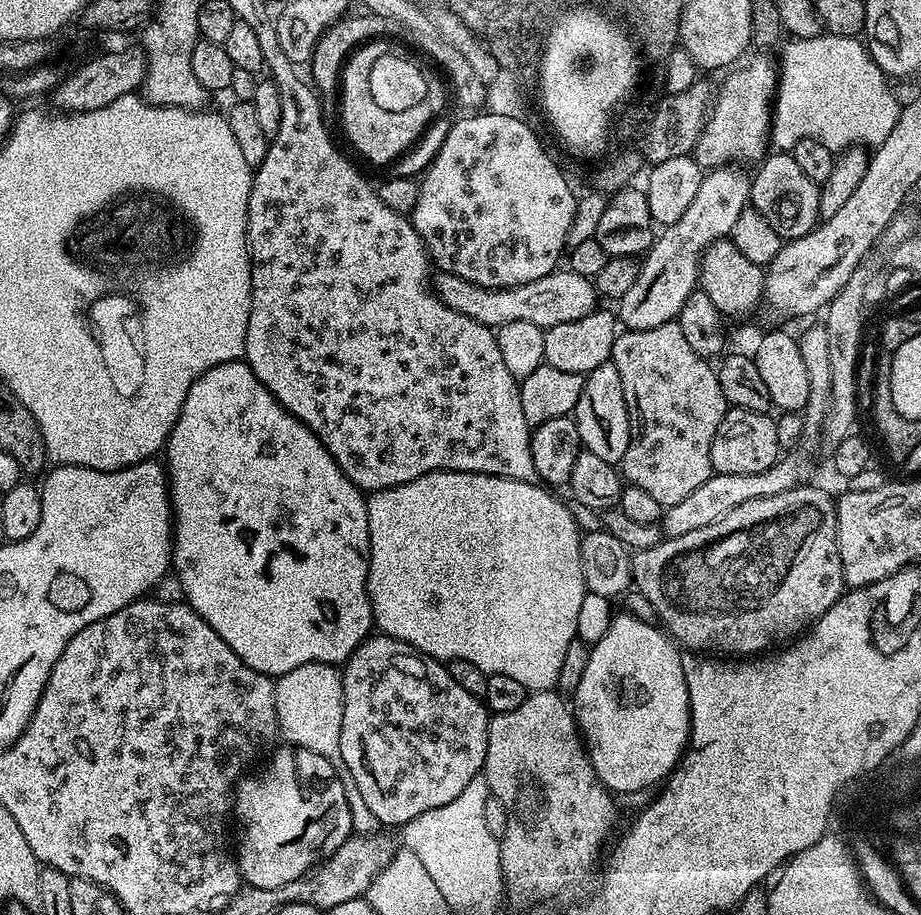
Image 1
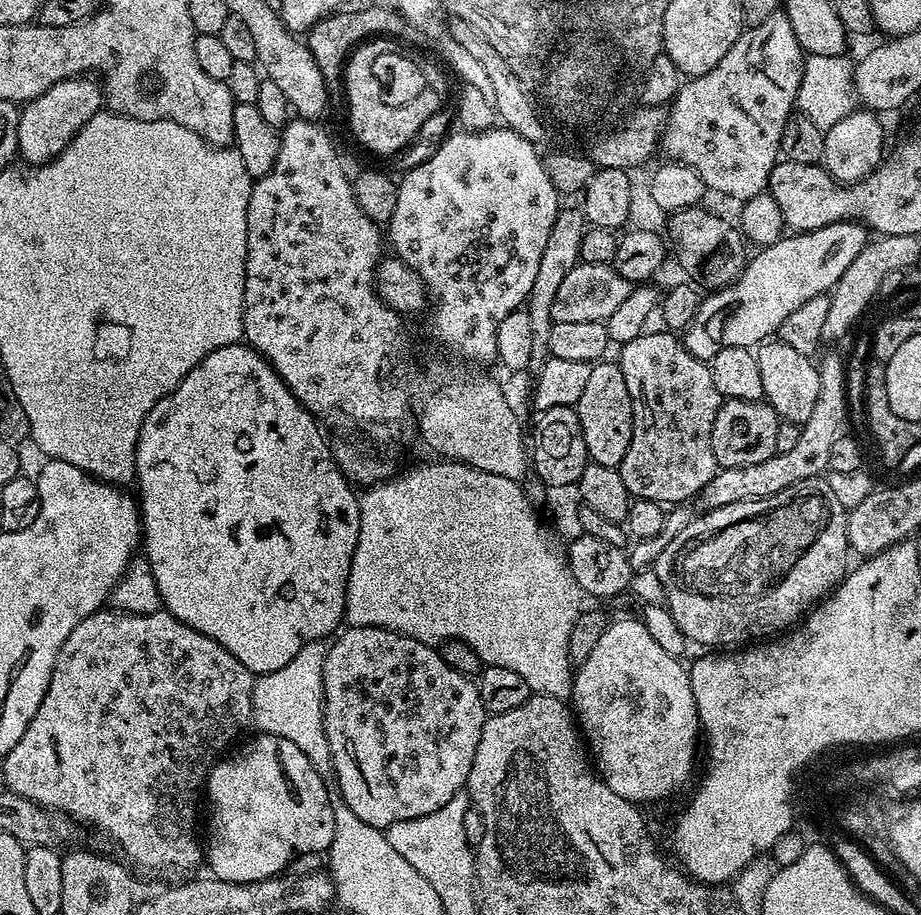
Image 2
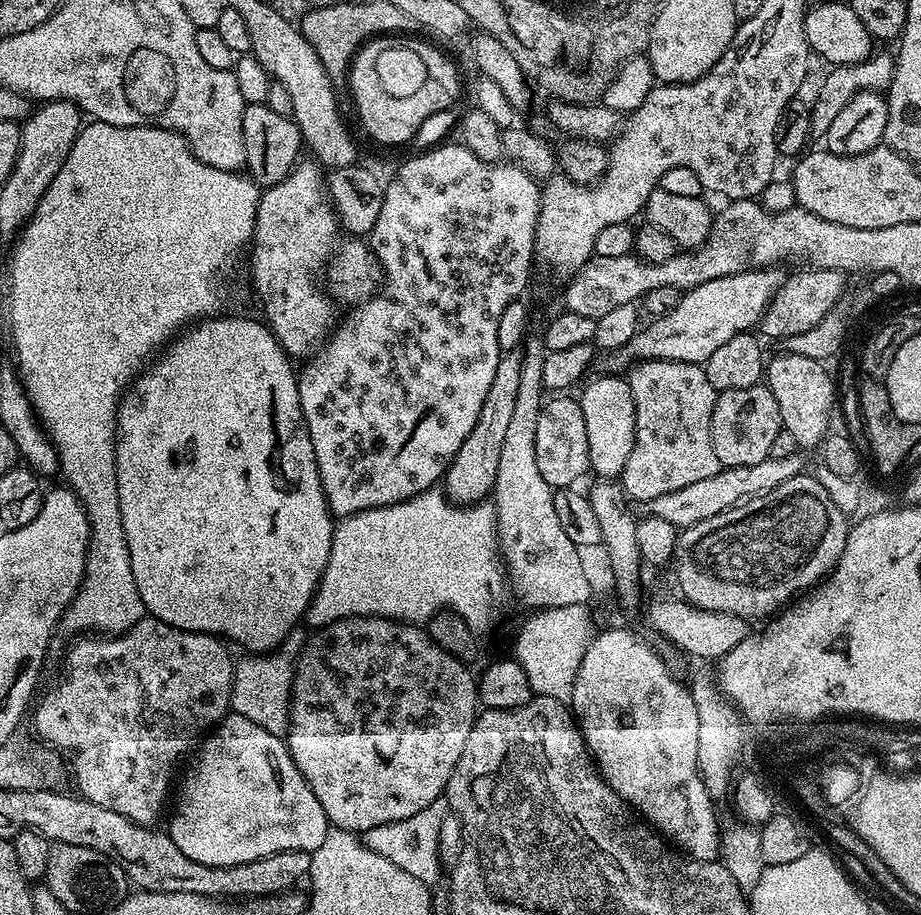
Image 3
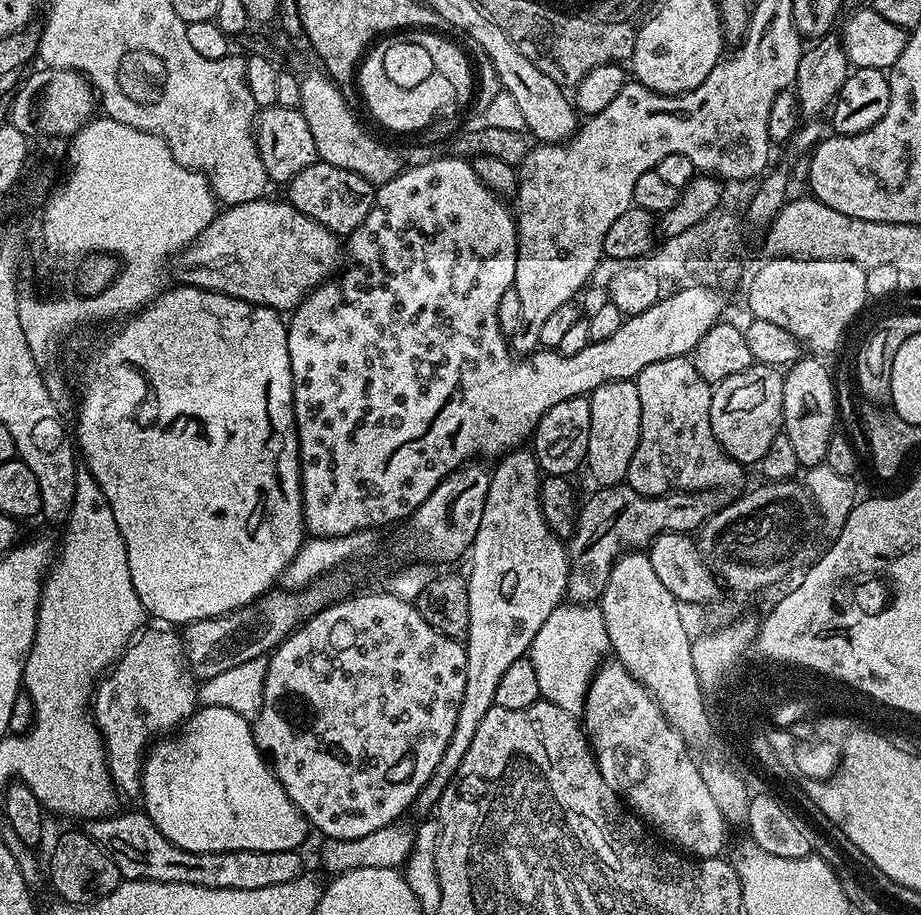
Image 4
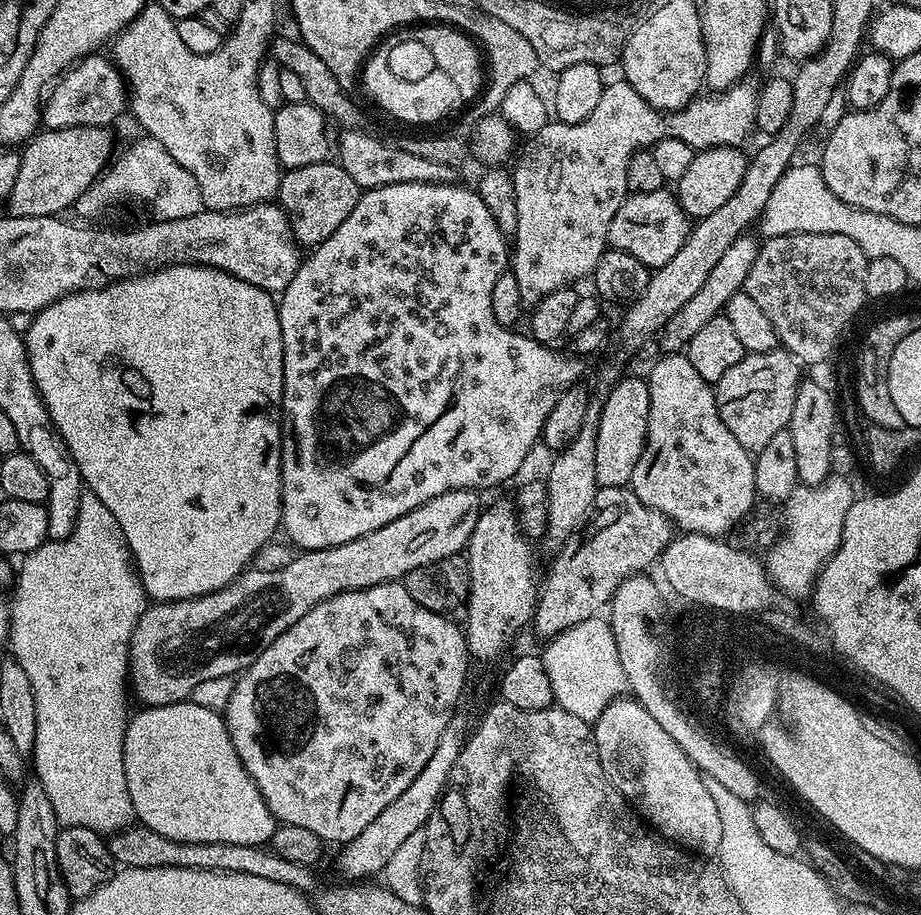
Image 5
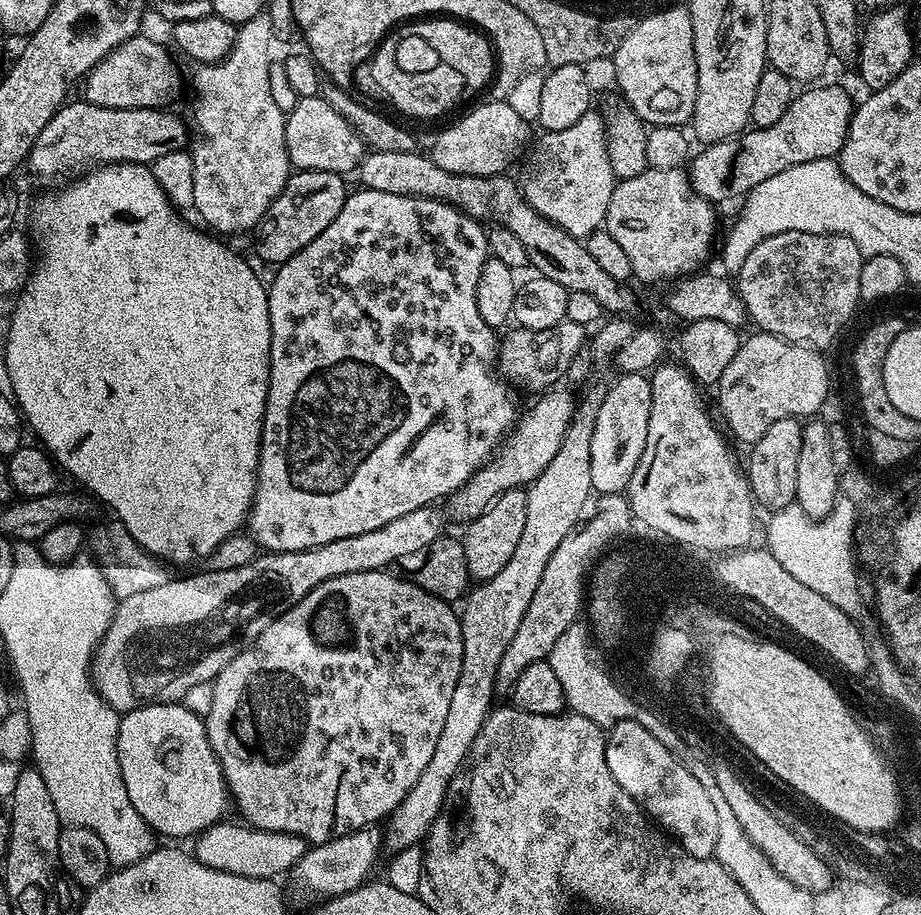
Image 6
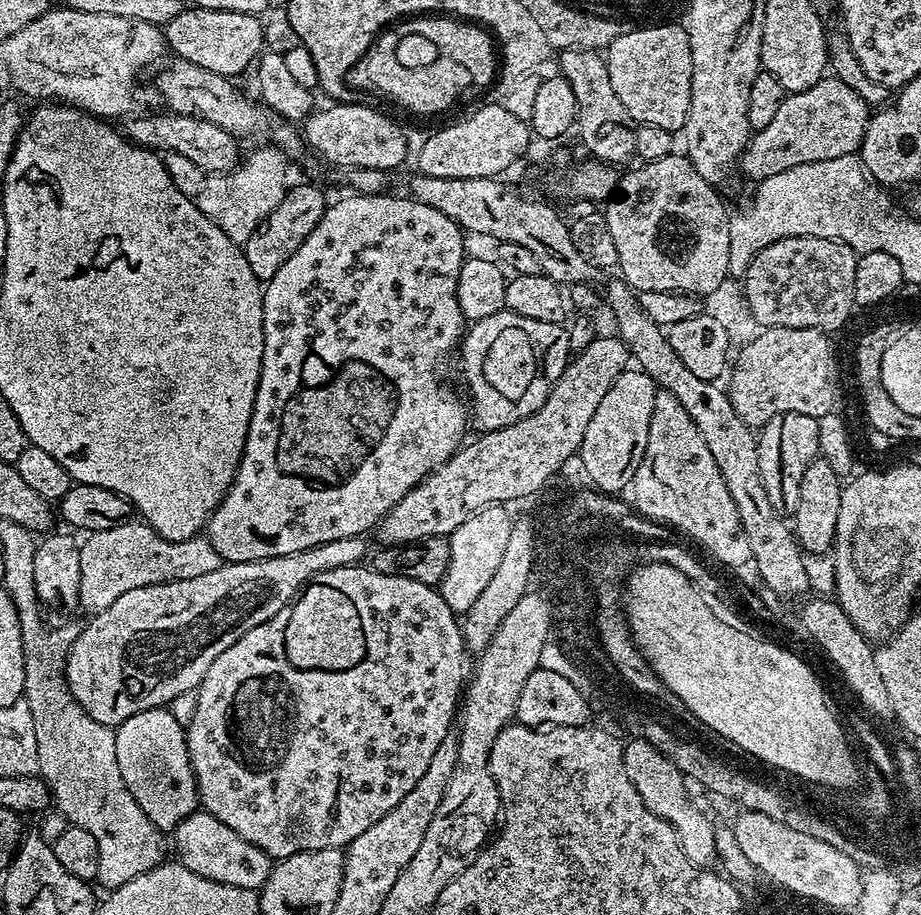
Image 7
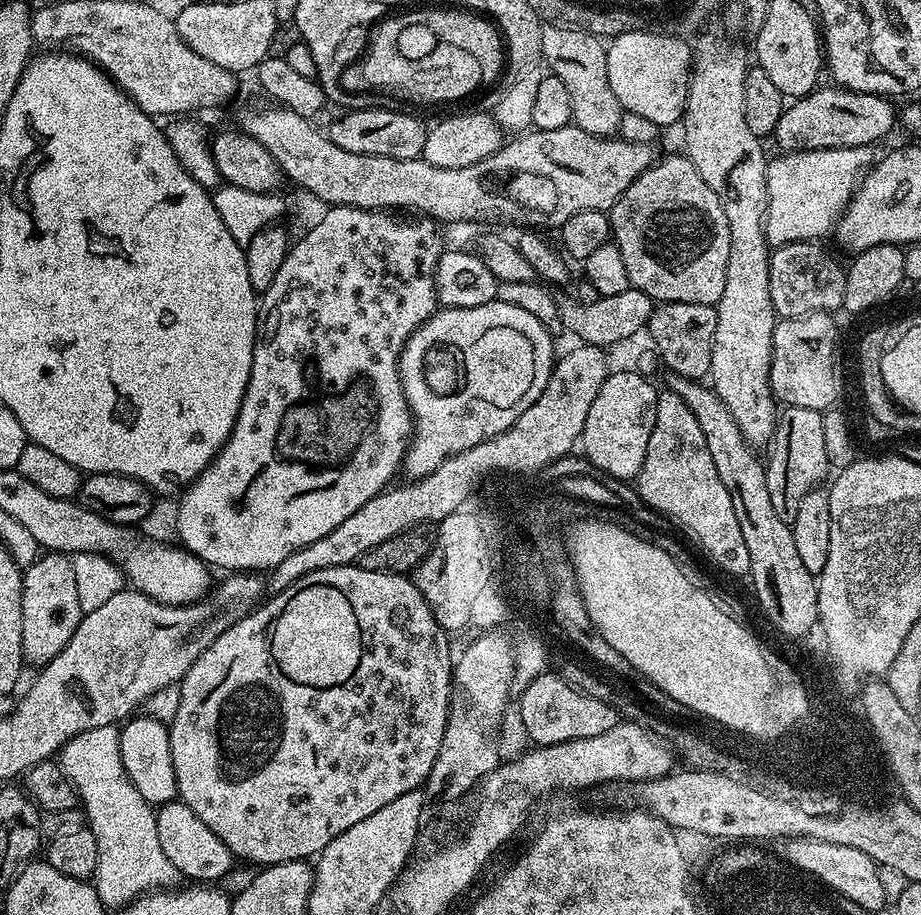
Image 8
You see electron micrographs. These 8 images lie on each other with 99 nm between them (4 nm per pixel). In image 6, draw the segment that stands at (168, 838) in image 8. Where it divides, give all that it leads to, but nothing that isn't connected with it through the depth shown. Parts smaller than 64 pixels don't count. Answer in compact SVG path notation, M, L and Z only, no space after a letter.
M223 820L197 836L194 842L196 846L192 848L196 860L211 869L222 870L223 873L267 880L278 878L282 873L289 873L307 852L308 843L301 836L285 832L266 832L229 822Z

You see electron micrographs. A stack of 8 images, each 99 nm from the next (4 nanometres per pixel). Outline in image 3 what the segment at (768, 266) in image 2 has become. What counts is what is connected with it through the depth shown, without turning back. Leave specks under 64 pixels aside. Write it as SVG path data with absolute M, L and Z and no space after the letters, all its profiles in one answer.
M779 267L755 268L749 272L742 274L730 274L722 278L714 278L705 284L699 284L693 288L687 289L681 295L678 306L674 310L670 310L665 316L655 317L652 324L643 325L642 330L629 341L626 352L633 357L633 361L641 360L673 360L674 362L686 362L687 364L704 365L710 358L710 354L714 354L714 350L718 350L718 346L723 346L725 342L730 342L730 338L734 338L738 334L755 329L760 323L760 319L764 317L764 311L768 309L768 304L774 298L774 294L784 283L785 273L780 273Z

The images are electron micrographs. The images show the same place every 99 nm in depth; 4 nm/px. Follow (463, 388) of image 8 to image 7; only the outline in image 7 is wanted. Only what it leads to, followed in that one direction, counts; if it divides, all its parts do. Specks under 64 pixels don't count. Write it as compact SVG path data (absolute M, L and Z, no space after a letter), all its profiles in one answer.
M507 310L490 314L490 318L471 321L467 325L458 345L458 357L460 356L460 364L464 367L464 380L468 383L468 392L472 395L470 420L475 427L476 424L480 427L481 433L510 426L534 414L544 405L554 382L570 359L568 331L564 324L538 322L534 318L526 318L522 314Z

